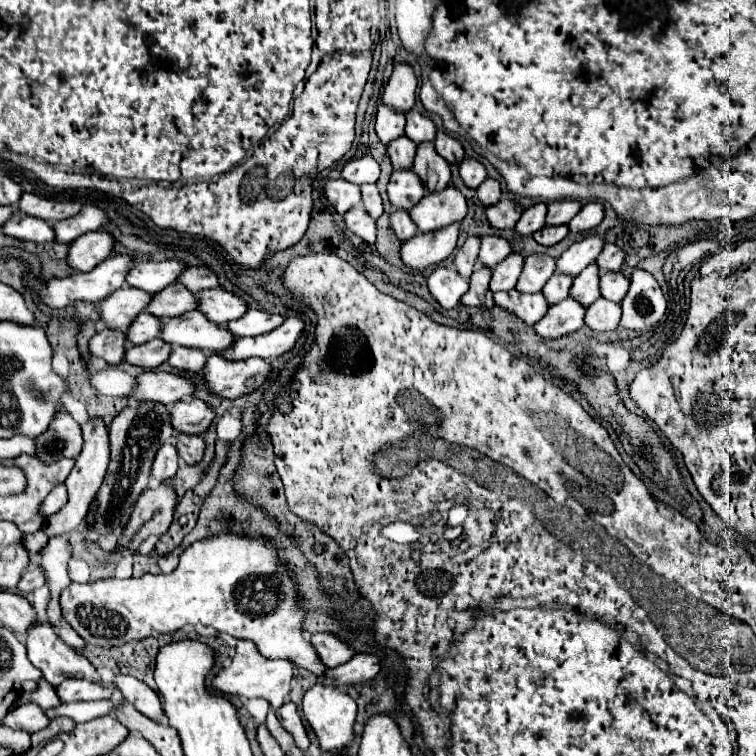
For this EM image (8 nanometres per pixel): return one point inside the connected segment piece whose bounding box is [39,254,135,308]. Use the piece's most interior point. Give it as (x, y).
(110, 275)

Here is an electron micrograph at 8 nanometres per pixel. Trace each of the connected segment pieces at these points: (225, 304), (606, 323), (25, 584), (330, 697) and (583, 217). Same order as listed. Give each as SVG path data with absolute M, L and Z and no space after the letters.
M211 288L199 294L199 310L211 316L215 324L225 326L227 322L241 318L247 312L247 304L241 296L233 292L227 292L223 288Z
M599 298L587 308L585 324L599 332L611 332L619 326L619 318L621 318L619 304L611 302L607 298Z
M29 566L27 572L23 574L21 582L19 582L19 590L23 592L33 592L35 588L41 588L45 584L45 574L43 574L43 568L41 566Z
M317 682L303 696L303 714L311 724L311 728L315 730L323 750L339 752L353 740L353 722L357 714L357 704L347 692L343 692L343 688Z
M589 202L589 204L585 204L585 206L579 210L579 214L569 222L569 230L571 230L573 234L591 230L591 228L595 228L595 226L603 220L603 216L605 216L603 204L599 204L599 202Z

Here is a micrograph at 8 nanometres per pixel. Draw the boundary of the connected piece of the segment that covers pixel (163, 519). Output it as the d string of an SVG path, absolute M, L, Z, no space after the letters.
M159 484L157 488L145 488L133 506L127 528L123 530L123 540L127 540L127 550L137 550L149 536L161 536L167 532L173 510L177 504L177 494L173 486Z

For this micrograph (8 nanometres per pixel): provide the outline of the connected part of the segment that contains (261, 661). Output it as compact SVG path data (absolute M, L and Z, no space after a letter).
M239 640L235 648L233 664L215 676L213 686L225 694L235 694L245 698L265 698L277 710L283 706L283 702L287 702L293 676L295 676L295 664L291 660L265 658L251 640Z

